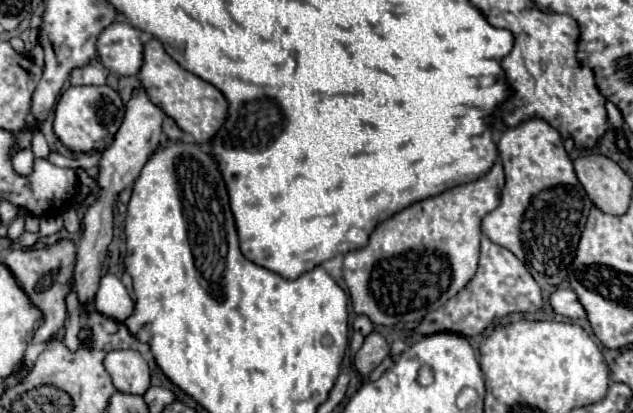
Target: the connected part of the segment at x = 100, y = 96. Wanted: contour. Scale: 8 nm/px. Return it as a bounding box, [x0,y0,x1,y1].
[54,86,126,154]

